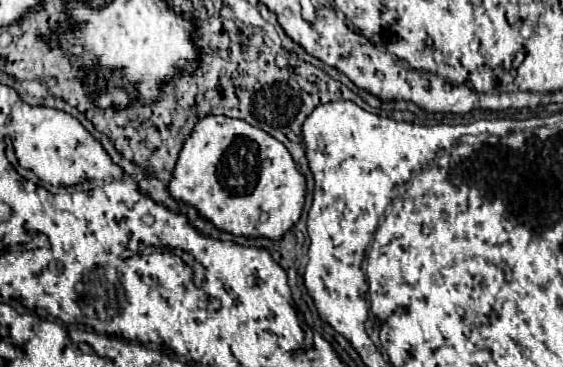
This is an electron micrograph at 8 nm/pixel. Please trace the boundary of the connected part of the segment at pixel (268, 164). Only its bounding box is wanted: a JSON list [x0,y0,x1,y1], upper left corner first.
[169,115,307,239]

